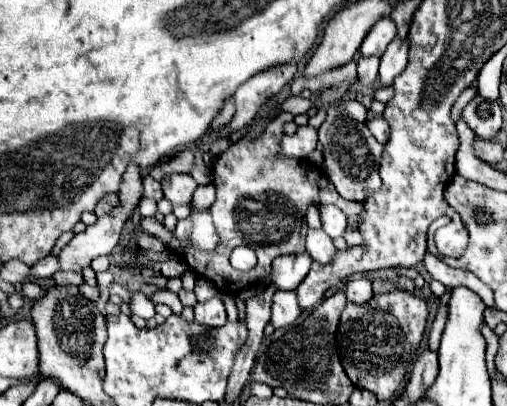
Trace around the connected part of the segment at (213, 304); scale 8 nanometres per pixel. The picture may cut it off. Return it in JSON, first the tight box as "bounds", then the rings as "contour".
{"bounds":[194,296,226,328],"contour":[[[214,296],[208,302],[200,302],[194,308],[194,320],[196,324],[202,324],[206,328],[220,328],[226,324],[226,310],[222,304],[222,296]]]}

